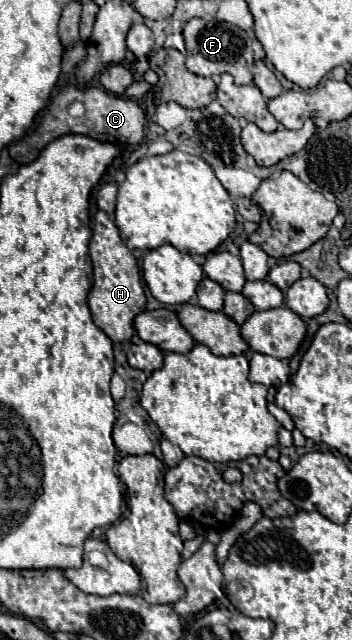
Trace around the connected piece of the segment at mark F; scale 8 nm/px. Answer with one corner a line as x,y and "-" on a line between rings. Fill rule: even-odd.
190,19
184,27
184,39
186,39
186,67
202,77
218,77
222,73
230,73
236,81
236,85
250,85
252,83
252,37
244,29
230,25
230,23
218,23
208,19

